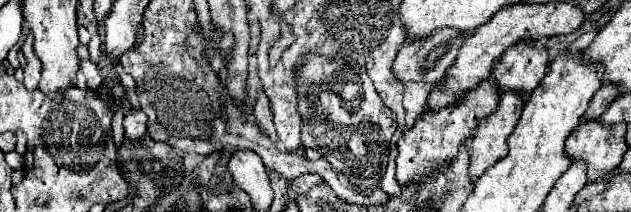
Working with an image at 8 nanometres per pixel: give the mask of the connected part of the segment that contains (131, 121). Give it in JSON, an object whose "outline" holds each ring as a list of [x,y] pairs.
{"outline":[[[132,111],[130,115],[124,117],[124,131],[126,131],[126,139],[142,139],[142,135],[146,135],[146,115],[142,111]]]}

